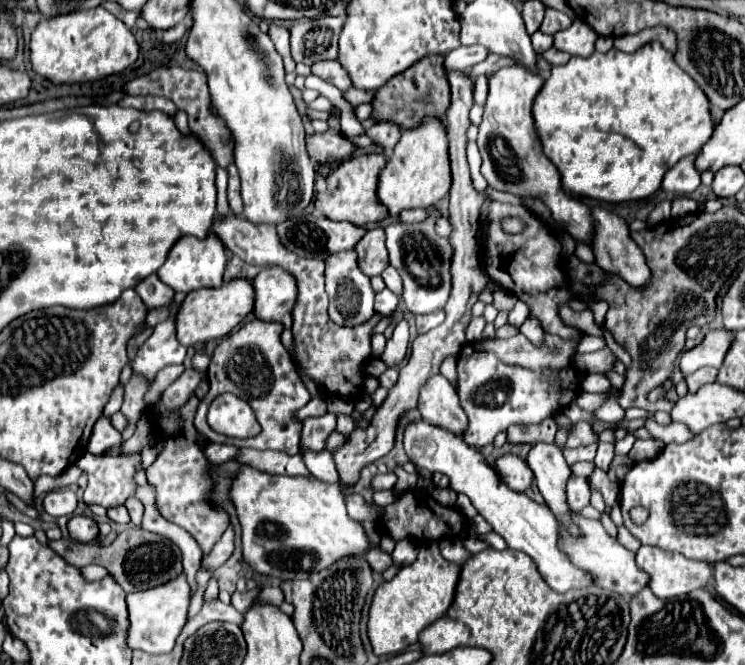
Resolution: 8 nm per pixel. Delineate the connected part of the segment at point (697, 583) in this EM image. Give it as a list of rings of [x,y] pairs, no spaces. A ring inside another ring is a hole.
[[[642,545],[636,553],[638,567],[650,575],[650,589],[656,597],[670,599],[694,589],[706,587],[712,579],[712,565],[682,557],[680,553],[666,553],[650,545]]]

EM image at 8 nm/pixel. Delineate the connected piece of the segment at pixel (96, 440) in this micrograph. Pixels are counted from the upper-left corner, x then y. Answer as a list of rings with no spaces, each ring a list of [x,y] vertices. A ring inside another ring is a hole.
[[[102,419],[94,425],[94,437],[90,435],[88,451],[90,453],[106,453],[108,449],[118,449],[122,445],[122,435],[110,423],[102,423]]]

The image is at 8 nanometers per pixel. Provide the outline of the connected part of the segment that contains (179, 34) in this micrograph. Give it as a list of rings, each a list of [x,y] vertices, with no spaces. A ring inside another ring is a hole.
[[[177,24],[174,27],[170,27],[170,29],[166,29],[164,31],[164,37],[162,37],[162,43],[166,43],[166,45],[170,45],[170,43],[178,42],[185,35],[187,28],[184,24]]]

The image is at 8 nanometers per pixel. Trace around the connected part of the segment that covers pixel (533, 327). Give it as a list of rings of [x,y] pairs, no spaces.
[[[529,316],[520,326],[519,331],[524,334],[533,345],[540,346],[544,343],[544,330],[540,321]]]

